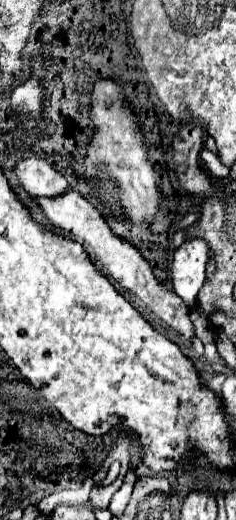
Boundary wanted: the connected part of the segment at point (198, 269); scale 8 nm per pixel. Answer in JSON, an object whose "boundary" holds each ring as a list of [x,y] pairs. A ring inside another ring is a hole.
{"boundary":[[[192,239],[182,243],[172,257],[172,285],[174,291],[182,297],[188,309],[196,307],[196,295],[206,277],[206,259],[208,245],[204,239]]]}

